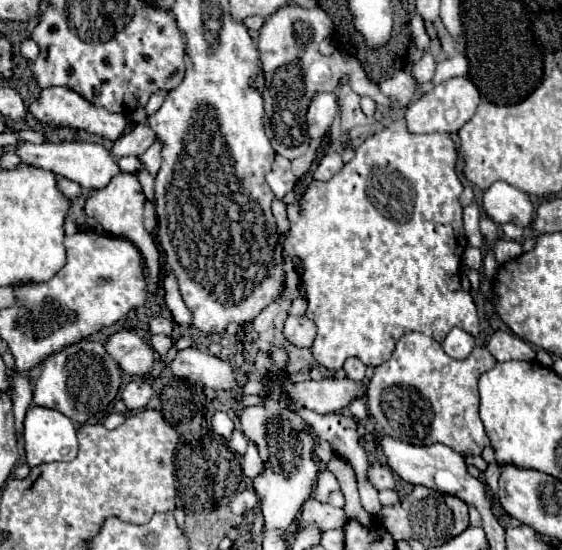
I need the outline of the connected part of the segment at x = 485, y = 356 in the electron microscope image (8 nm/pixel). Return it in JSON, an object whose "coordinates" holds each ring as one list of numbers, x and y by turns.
{"coordinates":[[421,332,405,334,395,350,393,356,375,368,375,376,369,382,367,390,367,406,371,416,377,420,377,424,385,430,387,436,409,442,415,446,429,446,429,444,445,444,459,452,461,456,479,456,483,448,489,444,489,438,485,434,483,422,479,418,479,392,477,382,479,376,495,366,495,358,491,352,483,346,475,346,473,352,465,360,455,360,445,354,441,344]]}

